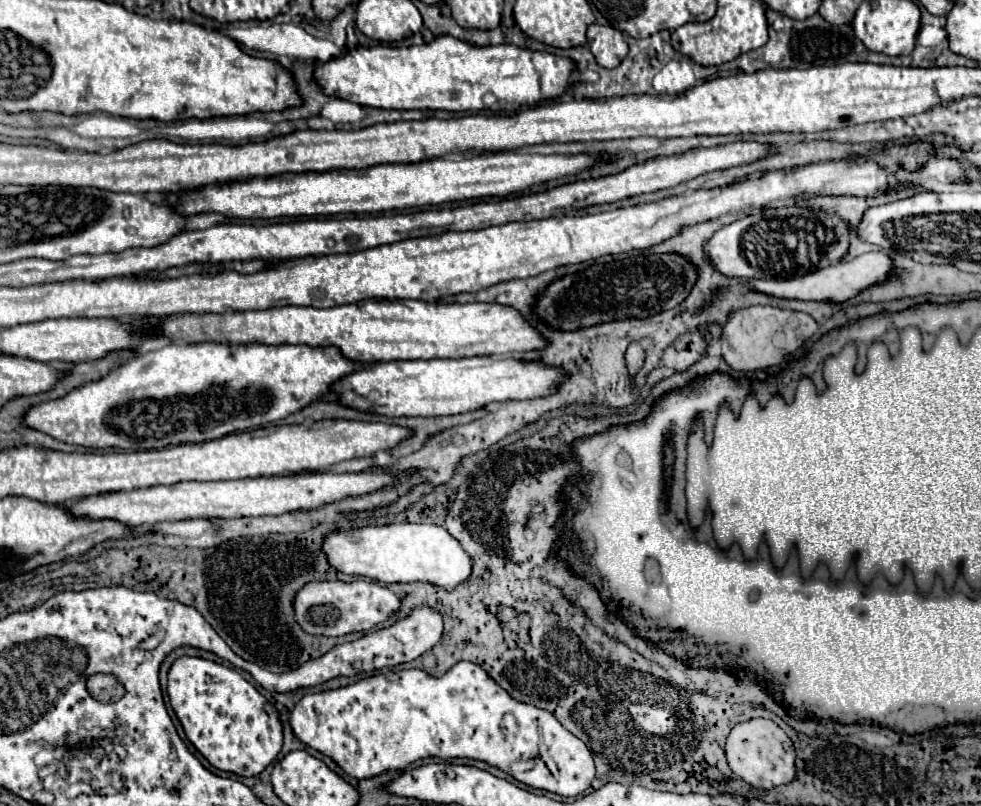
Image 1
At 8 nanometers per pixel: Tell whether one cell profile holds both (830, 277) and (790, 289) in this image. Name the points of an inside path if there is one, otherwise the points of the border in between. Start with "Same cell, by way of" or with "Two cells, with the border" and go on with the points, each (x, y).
Same cell, by way of (810, 283)

